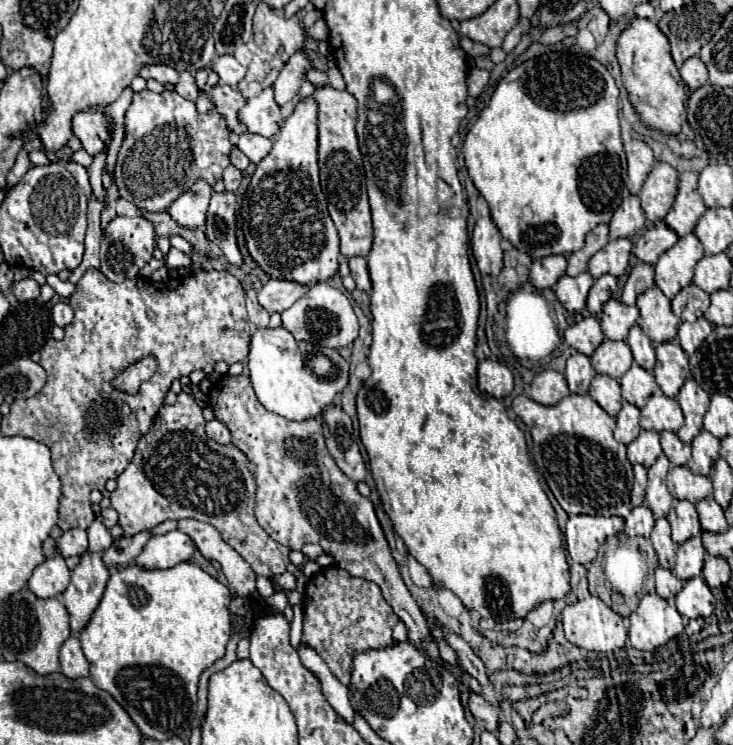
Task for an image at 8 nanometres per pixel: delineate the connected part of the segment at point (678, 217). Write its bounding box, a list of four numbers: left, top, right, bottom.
[665,171,705,235]

